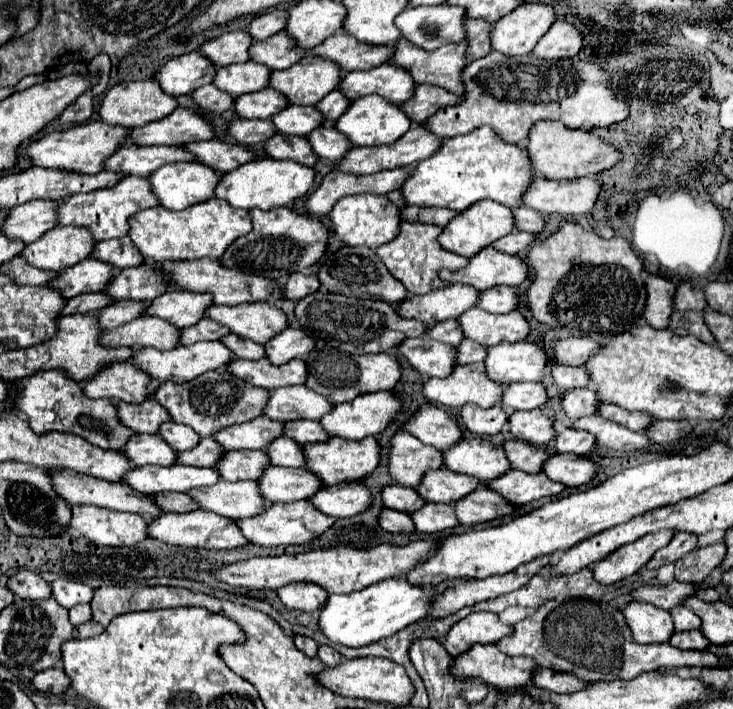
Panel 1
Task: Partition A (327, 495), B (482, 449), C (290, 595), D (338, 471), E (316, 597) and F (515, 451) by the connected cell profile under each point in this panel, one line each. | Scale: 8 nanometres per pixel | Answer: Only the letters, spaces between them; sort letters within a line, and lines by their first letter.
A
B
C E
D
F

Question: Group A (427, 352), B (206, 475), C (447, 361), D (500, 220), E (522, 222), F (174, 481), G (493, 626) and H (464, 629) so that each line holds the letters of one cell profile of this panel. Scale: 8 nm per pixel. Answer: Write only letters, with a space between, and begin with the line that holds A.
A C
B F
D
E
G H

